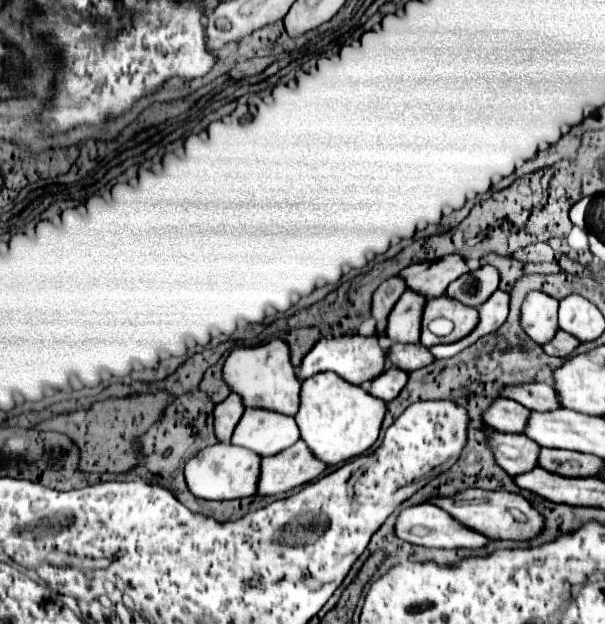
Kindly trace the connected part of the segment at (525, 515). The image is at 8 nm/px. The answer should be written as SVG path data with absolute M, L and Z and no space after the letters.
M465 490L455 494L453 498L433 498L435 506L447 510L453 518L463 522L465 526L471 526L473 530L479 530L487 538L495 540L533 540L537 538L545 528L545 518L539 514L531 502L527 502L521 494L511 492L489 492L489 490Z

